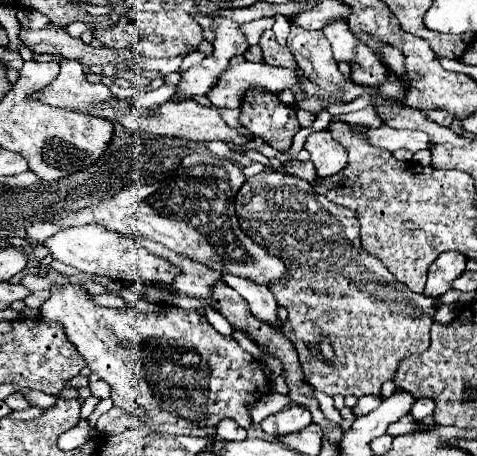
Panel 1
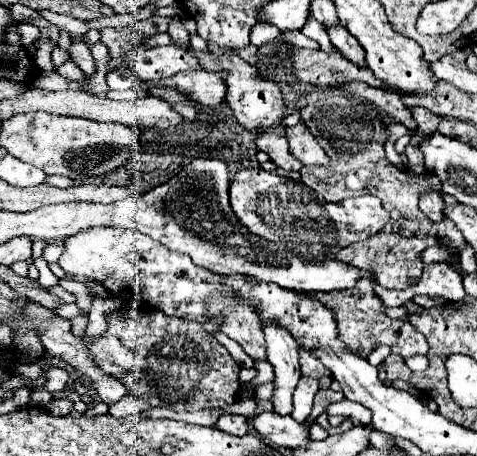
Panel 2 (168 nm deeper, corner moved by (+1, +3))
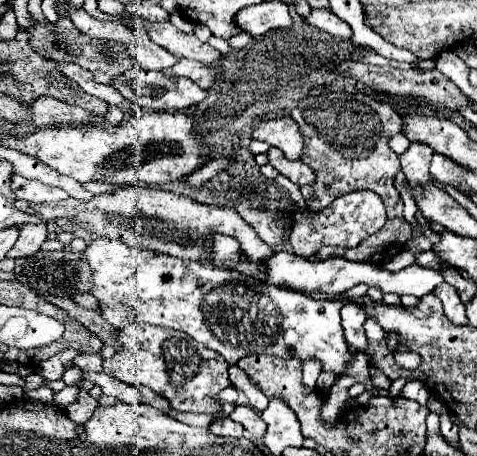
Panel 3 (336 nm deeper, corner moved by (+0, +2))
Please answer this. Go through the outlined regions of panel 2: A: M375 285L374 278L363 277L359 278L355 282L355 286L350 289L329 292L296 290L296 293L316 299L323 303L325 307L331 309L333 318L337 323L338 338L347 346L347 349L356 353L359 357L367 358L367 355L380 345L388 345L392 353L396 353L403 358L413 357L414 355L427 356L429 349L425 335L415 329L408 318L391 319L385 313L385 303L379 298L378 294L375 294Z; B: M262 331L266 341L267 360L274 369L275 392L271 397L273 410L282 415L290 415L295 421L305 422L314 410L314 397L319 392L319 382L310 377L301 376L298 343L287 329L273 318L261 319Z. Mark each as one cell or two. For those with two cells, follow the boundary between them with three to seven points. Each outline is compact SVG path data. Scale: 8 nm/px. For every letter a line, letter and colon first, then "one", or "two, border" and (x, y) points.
A: one
B: two, border (301, 376), (293, 391), (290, 414)

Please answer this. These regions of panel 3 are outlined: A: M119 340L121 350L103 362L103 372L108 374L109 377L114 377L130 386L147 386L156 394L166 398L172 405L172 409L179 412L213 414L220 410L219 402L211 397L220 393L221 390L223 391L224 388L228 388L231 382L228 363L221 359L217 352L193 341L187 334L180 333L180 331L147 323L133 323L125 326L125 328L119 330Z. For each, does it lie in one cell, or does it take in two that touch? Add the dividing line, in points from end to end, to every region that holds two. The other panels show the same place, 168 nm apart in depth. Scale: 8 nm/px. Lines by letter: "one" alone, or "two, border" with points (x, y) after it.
A: one

